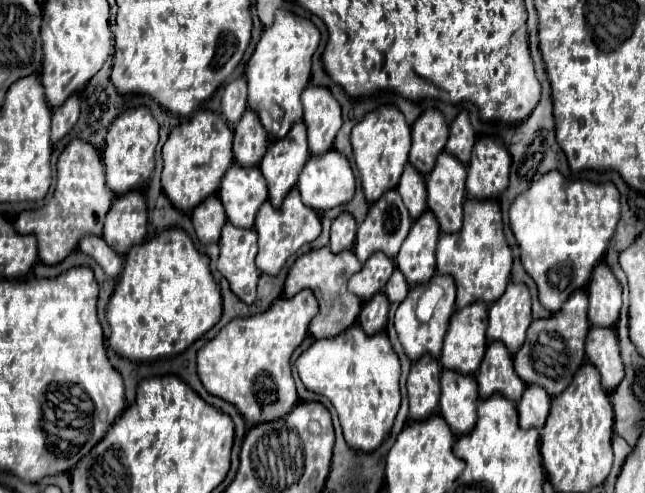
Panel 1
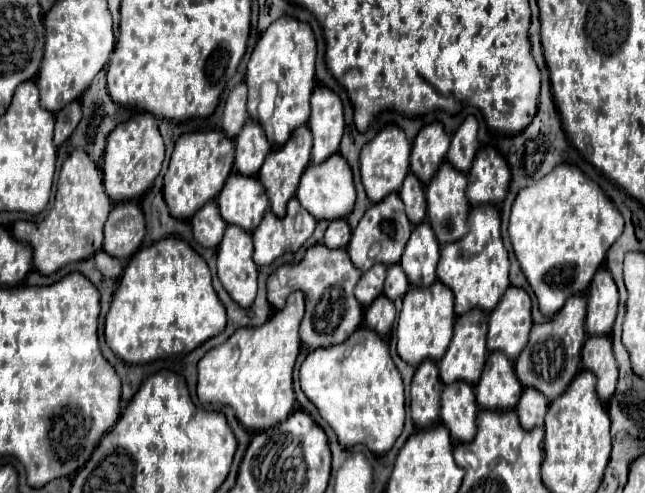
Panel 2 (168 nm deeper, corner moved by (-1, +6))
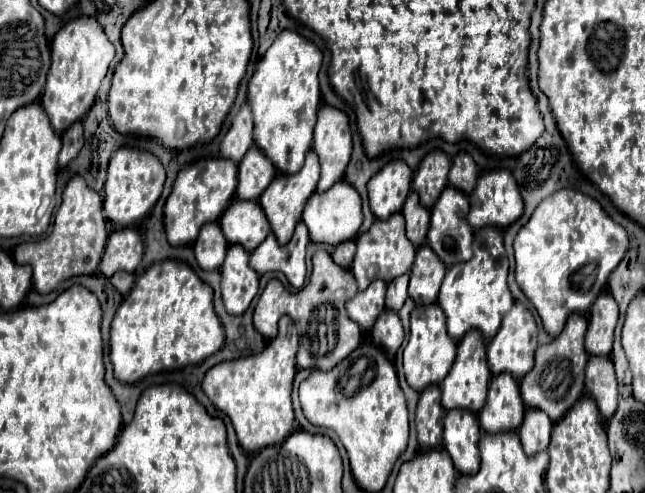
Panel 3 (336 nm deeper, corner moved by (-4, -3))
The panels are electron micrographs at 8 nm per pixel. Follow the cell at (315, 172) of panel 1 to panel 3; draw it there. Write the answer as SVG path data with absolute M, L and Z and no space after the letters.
M341 179L333 187L329 187L329 191L323 191L323 193L315 191L307 199L301 219L303 219L303 223L309 229L311 241L315 241L315 243L335 245L335 243L341 243L343 239L355 239L355 235L359 233L361 221L363 221L361 197L359 197L357 189L351 183L347 183L345 179Z

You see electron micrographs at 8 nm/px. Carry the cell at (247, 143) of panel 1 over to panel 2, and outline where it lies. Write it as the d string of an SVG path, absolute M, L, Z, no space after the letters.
M246 122L242 132L234 140L236 146L236 158L234 158L234 170L240 174L258 174L264 158L272 150L272 144L268 142L264 130L256 122Z

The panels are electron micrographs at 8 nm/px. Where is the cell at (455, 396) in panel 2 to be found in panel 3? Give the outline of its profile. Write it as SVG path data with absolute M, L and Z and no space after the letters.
M447 411L443 425L443 447L451 455L459 473L475 471L475 467L479 467L479 437L481 427L471 411Z

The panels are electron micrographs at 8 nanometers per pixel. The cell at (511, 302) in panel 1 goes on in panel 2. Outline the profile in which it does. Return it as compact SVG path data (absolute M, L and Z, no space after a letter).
M510 286L488 318L488 350L500 350L506 358L516 360L528 344L532 328L530 296L526 290Z

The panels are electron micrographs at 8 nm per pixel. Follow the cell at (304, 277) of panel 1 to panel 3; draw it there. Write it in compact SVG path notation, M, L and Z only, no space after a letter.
M317 251L313 255L311 279L301 291L289 293L279 279L271 279L267 283L267 287L261 293L259 303L255 307L253 323L255 323L255 329L265 339L273 339L277 335L279 317L283 313L291 315L291 319L297 325L299 337L301 337L297 365L329 371L339 361L343 361L351 351L355 351L355 347L361 345L361 335L363 335L361 327L345 311L345 303L349 299L353 299L355 295L357 295L357 285L355 285L351 271L333 263L333 259L327 251Z

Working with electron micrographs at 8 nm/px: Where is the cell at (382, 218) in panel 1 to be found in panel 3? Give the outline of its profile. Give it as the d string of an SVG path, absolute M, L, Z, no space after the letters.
M393 213L389 219L375 219L371 229L357 237L357 253L351 265L353 277L357 279L359 291L363 291L371 281L383 279L385 283L395 277L409 273L415 259L415 245L405 235L405 219L401 213Z

